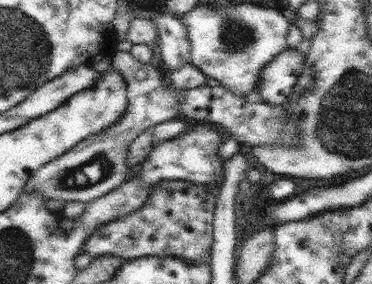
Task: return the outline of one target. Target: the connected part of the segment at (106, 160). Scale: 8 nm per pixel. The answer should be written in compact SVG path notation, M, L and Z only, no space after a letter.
M116 50L112 56L114 67L124 76L127 84L128 107L118 121L108 125L106 129L88 136L70 148L66 154L51 160L40 168L28 180L22 192L40 191L47 201L55 199L68 203L79 201L90 203L108 194L126 182L134 169L127 166L129 145L143 130L173 119L180 110L180 91L174 87L164 87L164 76L149 63L142 63L131 55L131 52Z

